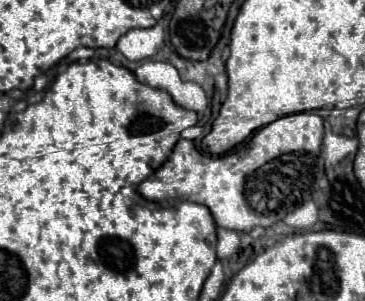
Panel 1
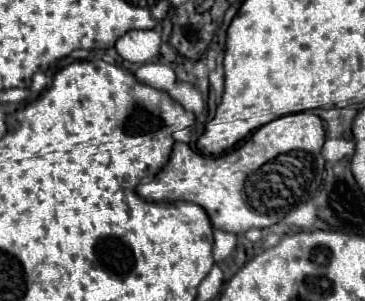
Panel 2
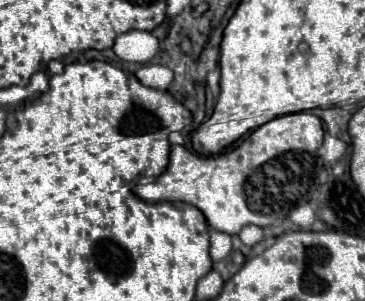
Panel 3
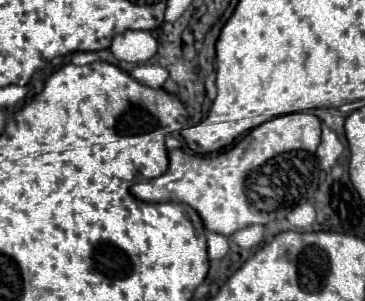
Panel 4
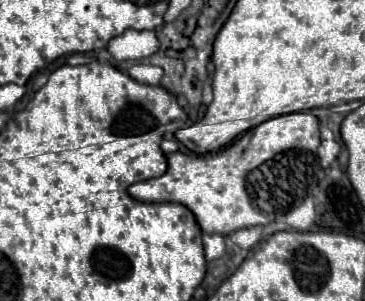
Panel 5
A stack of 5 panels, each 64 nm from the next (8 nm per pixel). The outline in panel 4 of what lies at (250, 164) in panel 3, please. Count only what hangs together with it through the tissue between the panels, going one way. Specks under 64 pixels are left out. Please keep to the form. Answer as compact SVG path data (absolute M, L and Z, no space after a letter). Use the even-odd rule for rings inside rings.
M296 112L296 114L284 114L276 116L274 120L268 120L248 132L238 144L232 148L210 154L210 156L192 156L184 154L182 150L170 150L170 166L166 174L132 184L130 194L136 196L144 202L184 202L192 206L198 216L204 222L204 228L208 232L218 232L224 236L234 234L240 228L252 226L252 224L270 224L274 220L286 218L286 214L296 208L298 204L304 204L308 198L318 188L318 178L320 178L320 164L316 156L316 148L320 144L320 120L314 114L306 112Z

